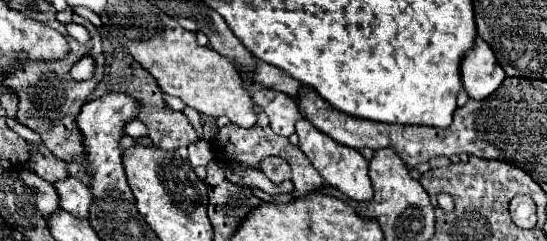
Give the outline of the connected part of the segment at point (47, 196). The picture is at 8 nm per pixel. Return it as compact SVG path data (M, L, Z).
M27 166L19 168L19 176L23 178L23 182L33 188L35 192L35 202L37 202L37 208L39 212L47 218L51 212L57 212L59 210L59 196L55 192L55 188L47 182L47 180L41 180L33 170L29 170Z

